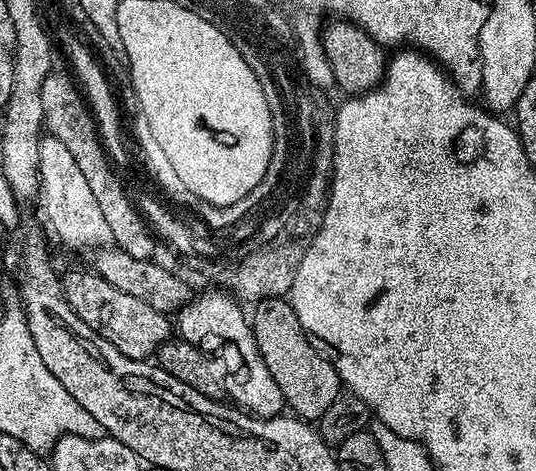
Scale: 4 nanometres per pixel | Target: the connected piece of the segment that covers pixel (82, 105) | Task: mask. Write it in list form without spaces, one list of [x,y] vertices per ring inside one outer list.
[[[49,72],[43,80],[43,108],[45,109],[44,129],[48,137],[67,144],[71,156],[75,159],[75,164],[79,164],[80,170],[83,171],[91,193],[94,194],[106,223],[111,228],[111,236],[116,249],[127,252],[127,256],[135,256],[135,260],[152,259],[156,255],[153,253],[156,252],[157,246],[159,247],[158,239],[151,233],[150,226],[139,212],[133,214],[125,198],[119,196],[119,184],[122,179],[113,171],[114,163],[101,142],[97,122],[86,101],[82,87],[72,77],[69,79],[65,74]]]

